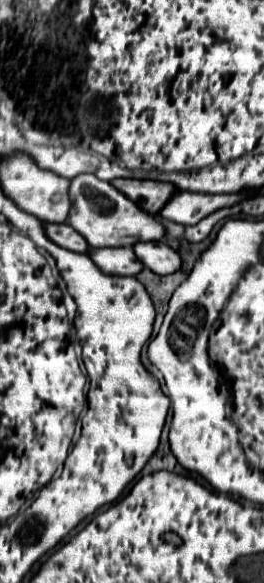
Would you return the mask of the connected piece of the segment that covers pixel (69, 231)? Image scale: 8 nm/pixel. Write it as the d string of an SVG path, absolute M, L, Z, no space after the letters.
M43 223L43 229L45 229L45 235L59 247L65 247L77 253L85 253L89 249L87 241L67 223Z

